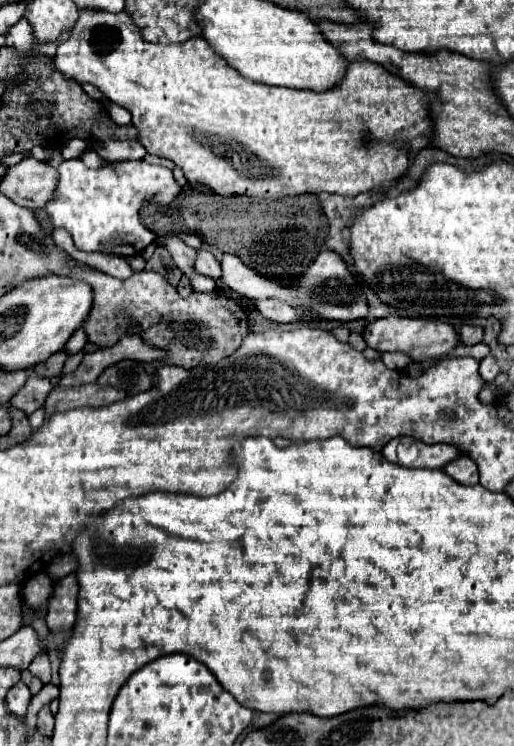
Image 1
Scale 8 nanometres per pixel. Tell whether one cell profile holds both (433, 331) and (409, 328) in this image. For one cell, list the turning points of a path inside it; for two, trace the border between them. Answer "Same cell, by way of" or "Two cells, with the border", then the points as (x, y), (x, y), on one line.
Same cell, by way of (420, 342)

